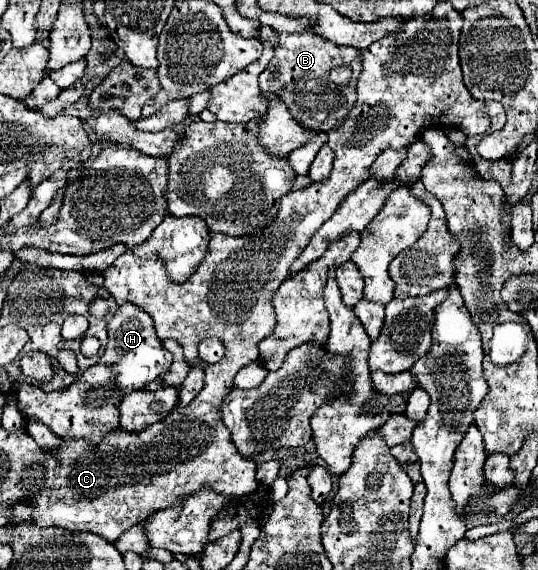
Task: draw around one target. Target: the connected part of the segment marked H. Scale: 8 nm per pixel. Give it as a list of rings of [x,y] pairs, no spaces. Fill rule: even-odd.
[[[121,305],[111,317],[109,343],[101,361],[83,371],[67,389],[45,393],[43,389],[25,383],[19,393],[19,411],[33,421],[47,425],[57,437],[63,439],[87,439],[99,445],[105,435],[119,429],[119,401],[125,393],[143,389],[149,381],[155,381],[171,365],[171,353],[163,349],[155,335],[151,317],[135,305]]]

